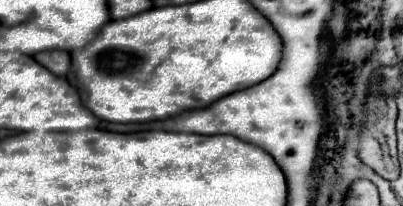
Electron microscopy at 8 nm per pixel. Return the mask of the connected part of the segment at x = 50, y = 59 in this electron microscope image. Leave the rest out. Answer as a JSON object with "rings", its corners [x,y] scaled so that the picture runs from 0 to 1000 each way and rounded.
{"rings":[[[139,238],[139,248],[114,248],[114,257],[89,257],[84,286],[144,364],[164,364],[174,335],[174,257],[169,248]]]}

